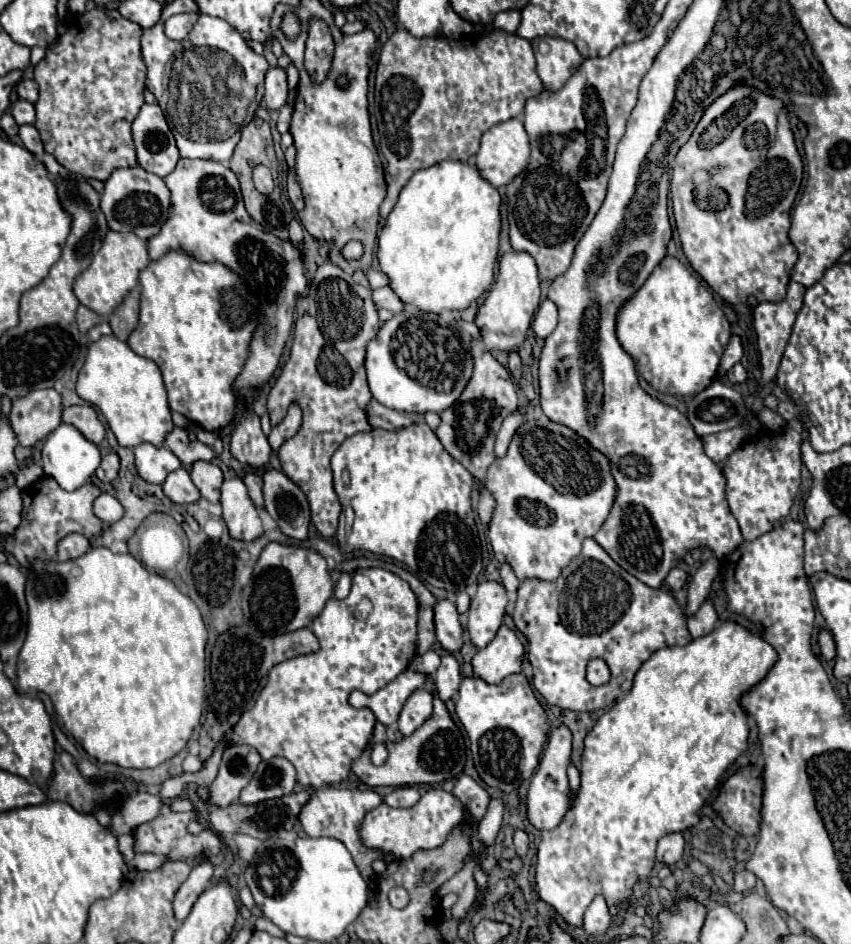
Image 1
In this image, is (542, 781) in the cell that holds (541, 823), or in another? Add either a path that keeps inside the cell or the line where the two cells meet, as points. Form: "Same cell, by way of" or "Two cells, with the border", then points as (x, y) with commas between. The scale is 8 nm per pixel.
Same cell, by way of (537, 802)

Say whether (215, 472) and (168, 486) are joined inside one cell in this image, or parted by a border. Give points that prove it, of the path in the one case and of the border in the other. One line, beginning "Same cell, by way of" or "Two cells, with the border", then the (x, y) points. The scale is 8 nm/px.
Two cells, with the border (189, 469), (191, 479), (193, 480), (193, 483), (197, 486), (197, 489), (199, 489), (199, 491), (201, 492), (202, 497)

